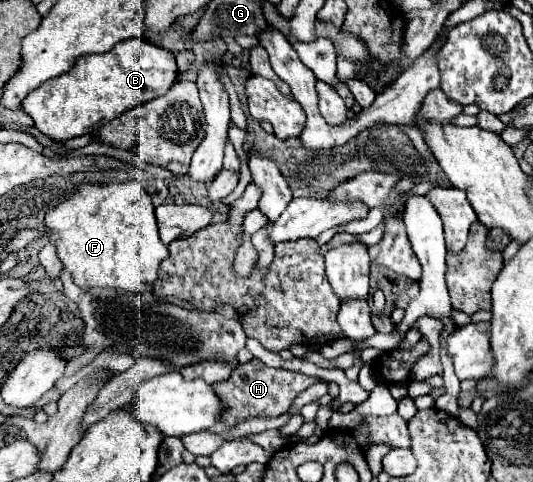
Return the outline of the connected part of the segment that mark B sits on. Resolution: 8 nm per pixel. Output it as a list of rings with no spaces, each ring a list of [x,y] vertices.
[[[142,37],[126,39],[102,55],[86,55],[76,61],[72,71],[46,81],[26,95],[22,109],[34,119],[34,127],[56,141],[68,141],[84,133],[94,133],[100,125],[136,105],[164,95],[176,81],[176,61],[170,51],[156,47]]]

